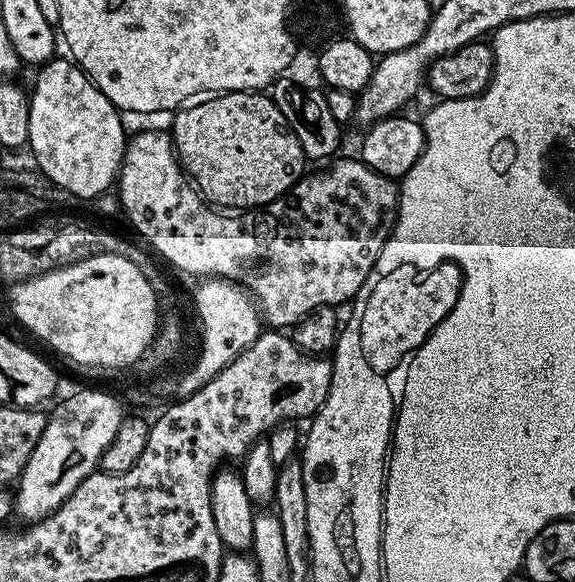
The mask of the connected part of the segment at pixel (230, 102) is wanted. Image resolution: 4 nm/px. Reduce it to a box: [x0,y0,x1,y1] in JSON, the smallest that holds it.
[170,92,306,211]

